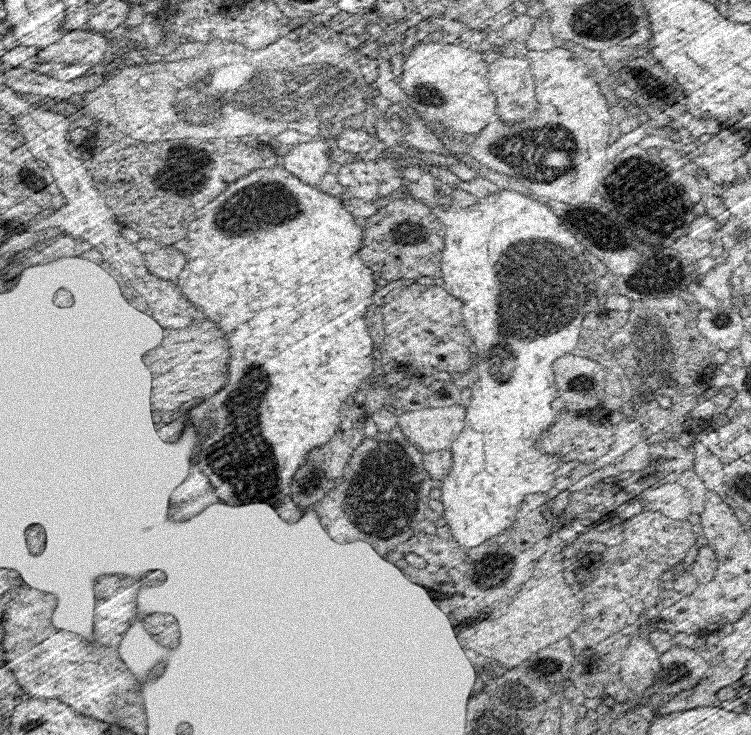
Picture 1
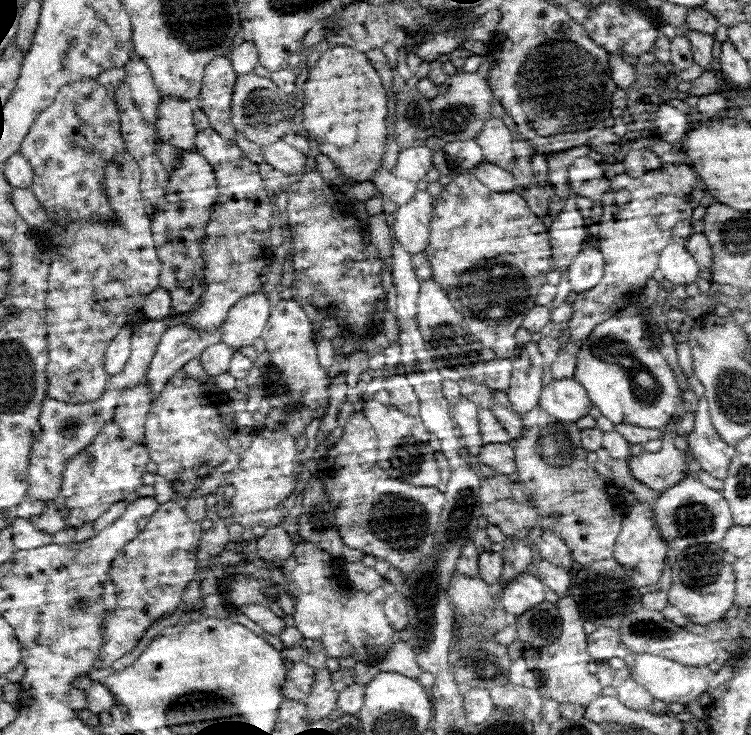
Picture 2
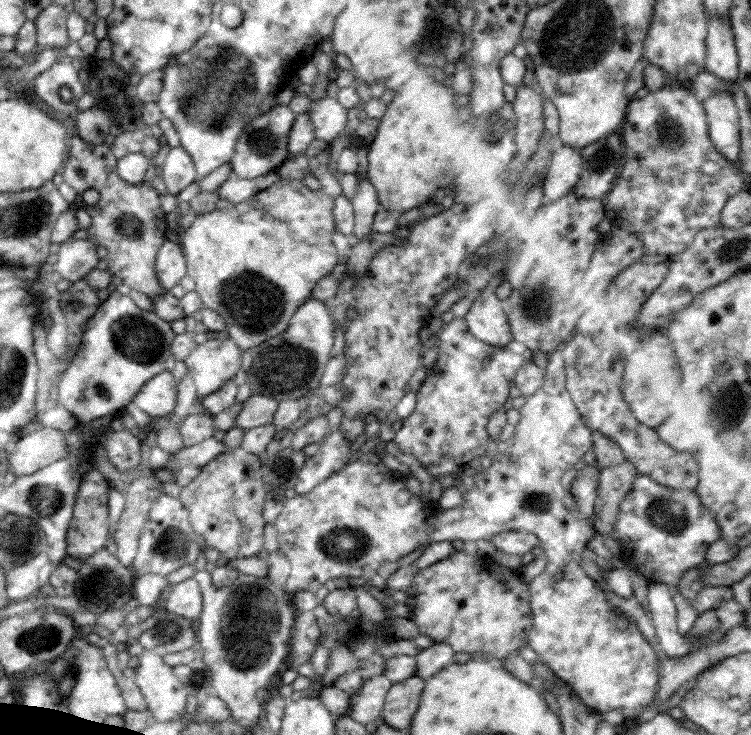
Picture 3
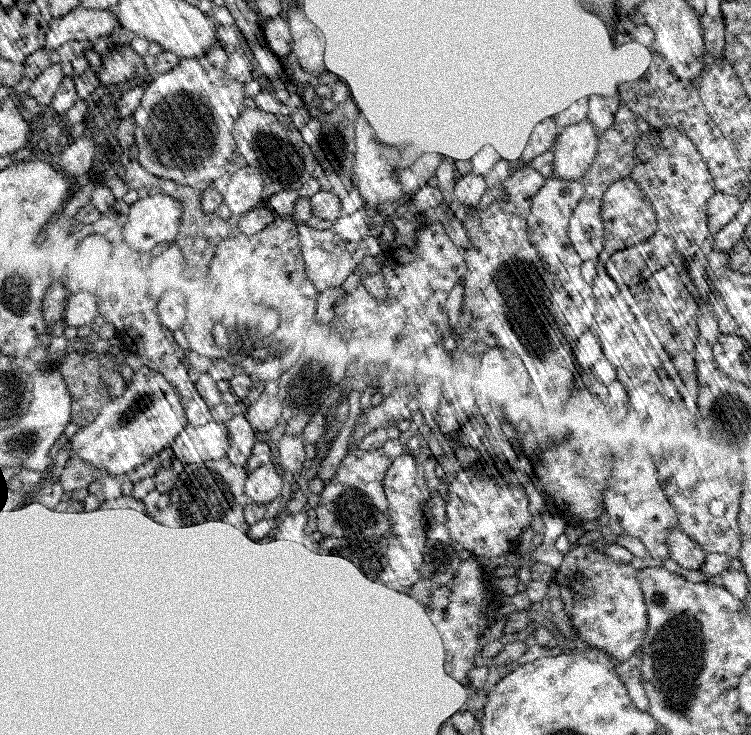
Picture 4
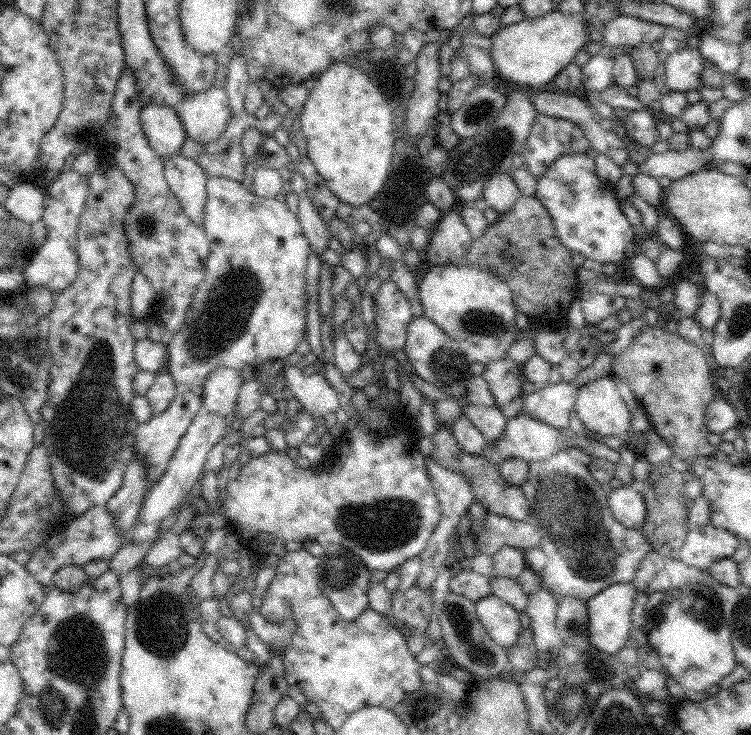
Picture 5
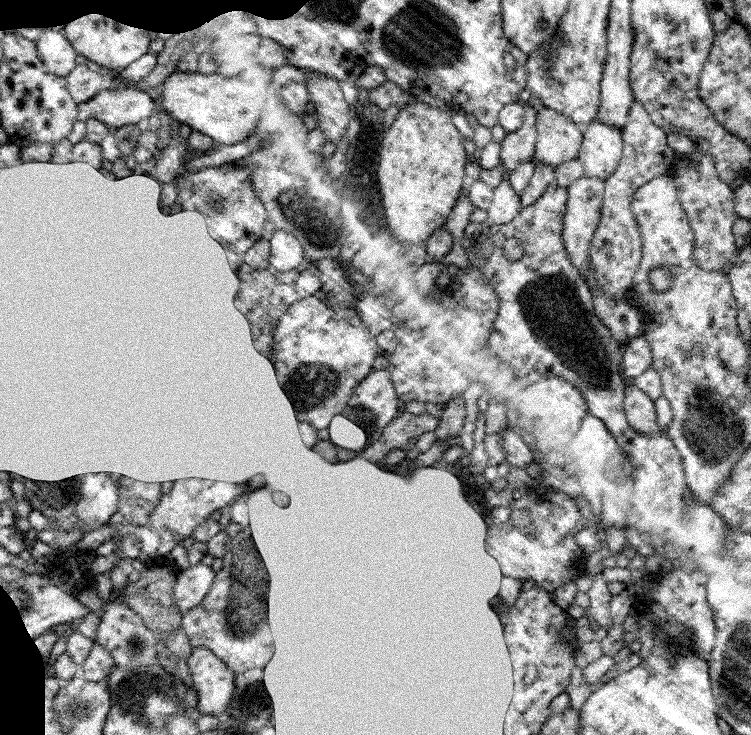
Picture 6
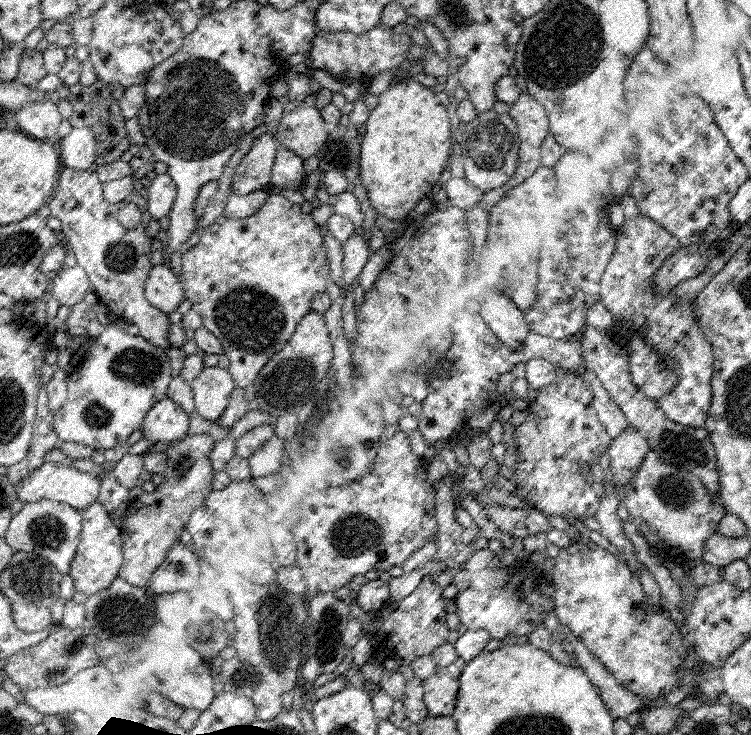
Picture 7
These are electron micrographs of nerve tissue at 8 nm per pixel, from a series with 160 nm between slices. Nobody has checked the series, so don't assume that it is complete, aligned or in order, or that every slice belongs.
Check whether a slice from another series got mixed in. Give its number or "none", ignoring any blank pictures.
1

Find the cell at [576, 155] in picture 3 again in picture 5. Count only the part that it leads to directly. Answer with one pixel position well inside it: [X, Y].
[161, 130]

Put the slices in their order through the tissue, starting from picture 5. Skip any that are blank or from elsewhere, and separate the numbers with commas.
5, 6, 4, 2, 7, 3

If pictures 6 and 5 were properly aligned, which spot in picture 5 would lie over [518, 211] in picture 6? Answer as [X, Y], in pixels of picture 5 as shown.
[252, 192]

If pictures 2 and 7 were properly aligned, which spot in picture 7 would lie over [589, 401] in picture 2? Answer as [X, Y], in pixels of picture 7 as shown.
[149, 420]

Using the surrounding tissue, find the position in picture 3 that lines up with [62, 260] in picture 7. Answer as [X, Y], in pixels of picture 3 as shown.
[70, 229]

